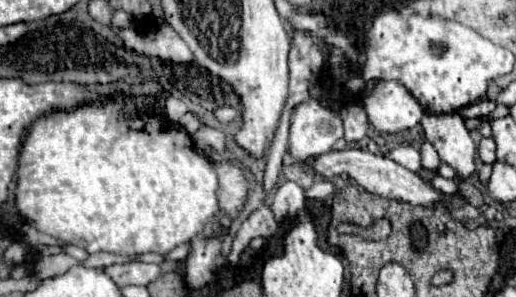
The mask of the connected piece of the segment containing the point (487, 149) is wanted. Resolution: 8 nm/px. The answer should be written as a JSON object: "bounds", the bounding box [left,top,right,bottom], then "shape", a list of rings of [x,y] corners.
{"bounds":[479,138,497,164],"shape":[[[483,138],[479,142],[479,158],[487,164],[493,164],[497,160],[495,156],[495,140],[493,138]]]}

